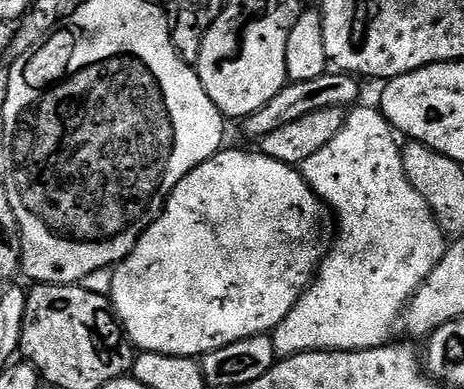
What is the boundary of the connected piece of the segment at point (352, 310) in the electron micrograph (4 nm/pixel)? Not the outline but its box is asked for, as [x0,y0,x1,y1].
[270,105,446,359]

